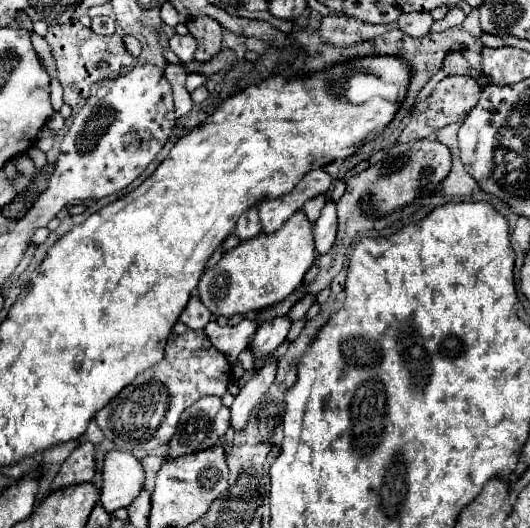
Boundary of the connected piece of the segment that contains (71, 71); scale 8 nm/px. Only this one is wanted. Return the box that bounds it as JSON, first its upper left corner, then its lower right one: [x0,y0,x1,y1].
[44,19,136,109]

